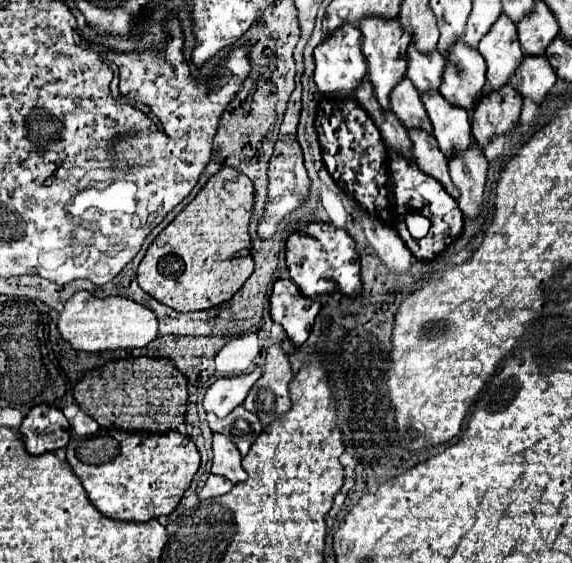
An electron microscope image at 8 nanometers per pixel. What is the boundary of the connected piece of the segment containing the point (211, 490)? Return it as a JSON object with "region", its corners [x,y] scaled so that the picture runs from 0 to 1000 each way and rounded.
{"region":[[[364,844],[364,854],[357,861],[357,869],[346,876],[350,886],[367,886],[367,883],[381,883],[381,879],[395,879],[402,876],[409,865],[406,854],[399,854],[395,847],[385,844]]]}

